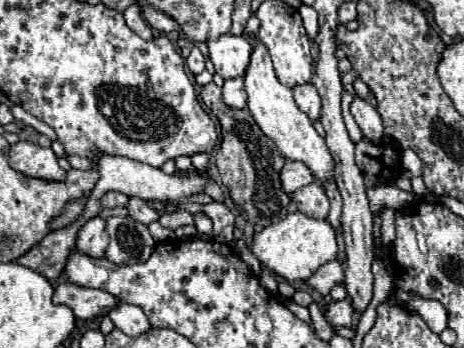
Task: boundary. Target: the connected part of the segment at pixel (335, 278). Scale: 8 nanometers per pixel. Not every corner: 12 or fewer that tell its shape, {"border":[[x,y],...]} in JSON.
{"border":[[339,261],[321,265],[305,283],[329,295],[331,287],[343,283]]}

